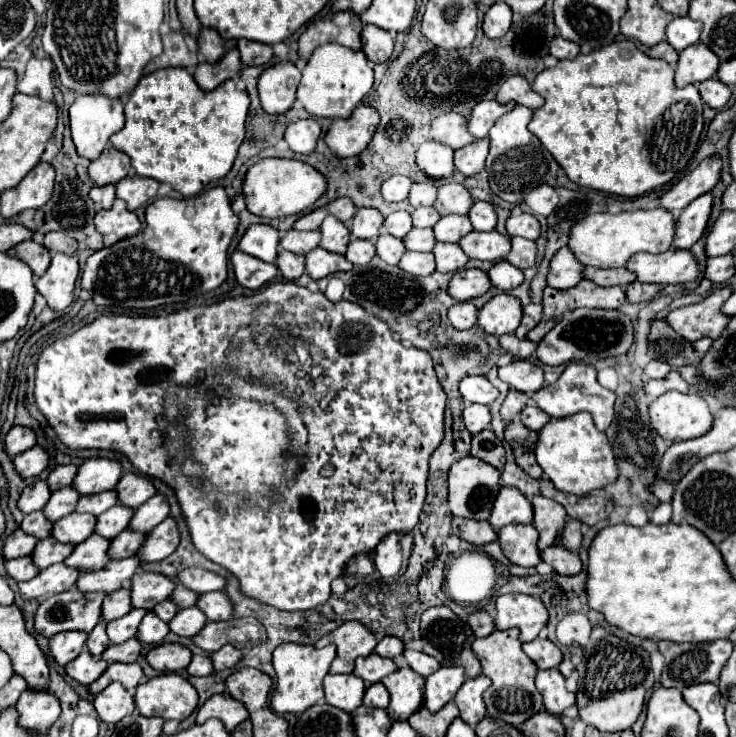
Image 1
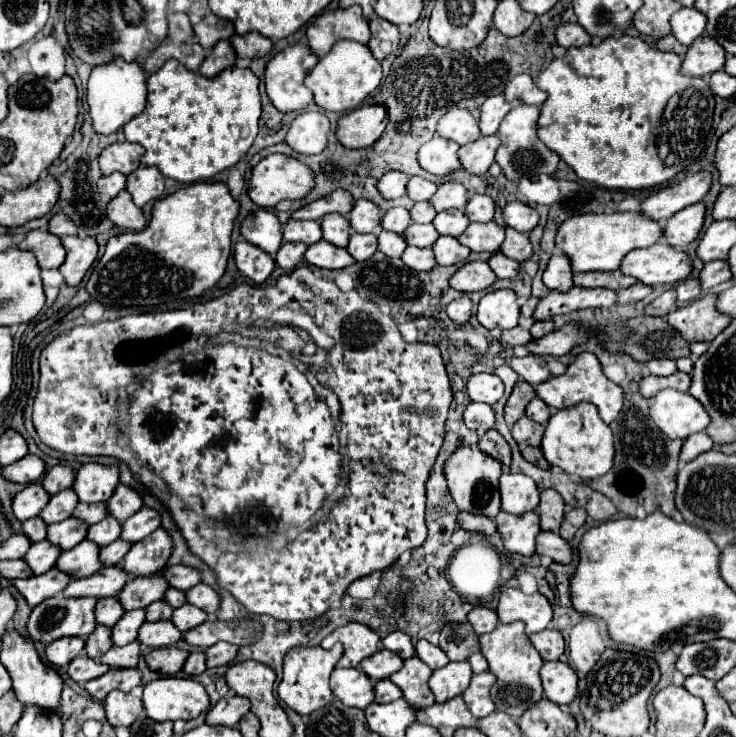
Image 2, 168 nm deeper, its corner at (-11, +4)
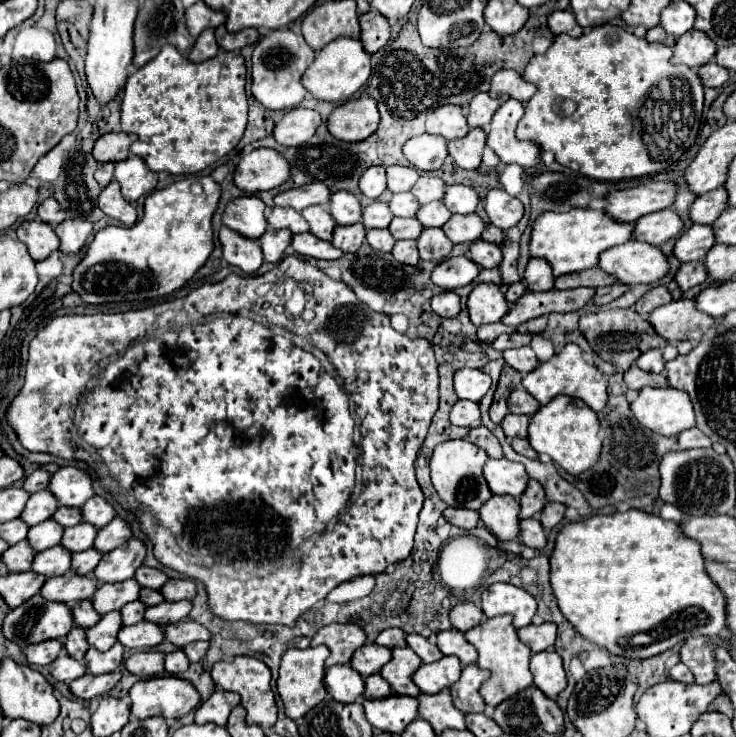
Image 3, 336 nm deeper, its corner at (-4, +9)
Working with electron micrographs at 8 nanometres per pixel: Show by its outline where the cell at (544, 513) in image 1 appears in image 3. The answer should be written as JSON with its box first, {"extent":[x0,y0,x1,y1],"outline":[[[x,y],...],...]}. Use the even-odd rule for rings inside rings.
{"extent":[520,479,548,519],"outline":[[[530,479],[526,491],[520,495],[520,519],[538,517],[546,503],[548,501],[544,495],[544,487],[540,487],[540,483],[536,483],[536,479]]]}

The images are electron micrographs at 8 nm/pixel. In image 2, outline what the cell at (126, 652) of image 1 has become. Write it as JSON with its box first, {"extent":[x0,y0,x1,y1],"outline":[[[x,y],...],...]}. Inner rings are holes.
{"extent":[101,640,141,668],"outline":[[[135,640],[127,646],[113,646],[107,654],[101,656],[101,662],[115,668],[135,668],[139,658],[141,658],[141,644]]]}

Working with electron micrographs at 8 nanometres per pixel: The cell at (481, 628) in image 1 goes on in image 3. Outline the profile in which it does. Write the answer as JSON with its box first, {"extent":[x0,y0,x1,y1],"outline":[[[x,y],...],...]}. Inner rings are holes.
{"extent":[450,603,484,633],"outline":[[[460,603],[460,605],[452,607],[452,611],[450,611],[452,627],[462,631],[462,633],[466,633],[468,629],[476,627],[482,619],[484,619],[484,613],[472,603]]]}

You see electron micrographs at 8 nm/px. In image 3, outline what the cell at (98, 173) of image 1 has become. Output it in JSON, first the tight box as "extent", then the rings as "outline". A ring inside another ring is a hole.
{"extent":[94,133,136,163],"outline":[[[104,133],[96,143],[94,143],[94,159],[98,163],[116,163],[122,159],[128,159],[130,155],[130,145],[136,139],[136,135],[130,133]]]}

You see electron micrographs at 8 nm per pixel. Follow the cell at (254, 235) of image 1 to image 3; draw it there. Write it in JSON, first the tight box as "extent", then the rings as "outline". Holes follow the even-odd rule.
{"extent":[222,195,266,239],"outline":[[[254,195],[236,197],[226,205],[222,213],[222,223],[248,239],[258,239],[266,229],[264,209],[266,205]]]}

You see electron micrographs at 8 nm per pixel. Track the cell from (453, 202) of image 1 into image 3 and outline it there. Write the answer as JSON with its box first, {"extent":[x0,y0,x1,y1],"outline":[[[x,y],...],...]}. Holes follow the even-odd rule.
{"extent":[410,175,444,205],"outline":[[[420,175],[420,179],[414,183],[414,187],[410,189],[412,195],[418,199],[420,205],[426,205],[430,201],[442,199],[444,197],[444,181],[432,175]]]}

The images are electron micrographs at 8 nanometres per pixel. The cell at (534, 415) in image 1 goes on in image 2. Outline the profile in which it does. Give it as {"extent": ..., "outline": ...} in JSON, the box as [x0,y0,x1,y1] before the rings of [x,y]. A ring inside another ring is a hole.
{"extent":[525,398,551,424],"outline":[[[533,398],[533,400],[527,404],[525,416],[527,416],[529,420],[533,420],[533,422],[547,424],[547,420],[551,418],[551,410],[547,408],[547,404],[543,404],[543,400],[539,400],[539,398]]]}

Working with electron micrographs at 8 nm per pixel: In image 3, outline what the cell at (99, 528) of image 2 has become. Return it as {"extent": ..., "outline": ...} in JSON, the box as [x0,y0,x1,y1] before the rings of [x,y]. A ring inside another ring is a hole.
{"extent":[60,523,96,553],"outline":[[[78,523],[76,527],[64,529],[64,535],[60,539],[60,545],[64,549],[68,549],[70,553],[78,553],[78,551],[86,551],[92,547],[94,539],[96,539],[96,527],[88,527],[88,523]]]}

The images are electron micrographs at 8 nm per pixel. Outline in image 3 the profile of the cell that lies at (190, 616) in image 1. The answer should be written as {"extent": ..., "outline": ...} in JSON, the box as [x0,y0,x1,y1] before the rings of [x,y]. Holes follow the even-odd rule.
{"extent":[144,601,192,627],"outline":[[[162,601],[162,603],[154,605],[154,607],[146,607],[144,619],[150,621],[150,623],[158,623],[160,627],[164,627],[168,623],[178,623],[178,621],[186,619],[190,609],[192,609],[190,601],[176,601],[176,603]]]}

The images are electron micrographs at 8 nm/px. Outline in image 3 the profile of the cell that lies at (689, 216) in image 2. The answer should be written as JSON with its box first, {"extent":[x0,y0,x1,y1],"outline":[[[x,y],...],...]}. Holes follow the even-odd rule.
{"extent":[632,209,682,247],"outline":[[[662,209],[636,219],[632,239],[660,247],[668,239],[678,237],[680,231],[682,231],[682,219],[672,209]]]}

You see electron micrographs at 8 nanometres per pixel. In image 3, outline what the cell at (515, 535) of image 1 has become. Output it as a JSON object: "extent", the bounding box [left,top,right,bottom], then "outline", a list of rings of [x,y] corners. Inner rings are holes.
{"extent":[480,495,520,541],"outline":[[[492,495],[480,507],[480,521],[498,541],[518,539],[520,503],[512,495]]]}

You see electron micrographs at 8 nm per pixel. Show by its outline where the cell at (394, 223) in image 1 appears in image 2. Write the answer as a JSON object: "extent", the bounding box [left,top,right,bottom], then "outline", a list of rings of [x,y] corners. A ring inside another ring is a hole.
{"extent":[383,208,411,234],"outline":[[[391,208],[383,214],[383,228],[385,230],[391,230],[391,232],[397,232],[397,234],[403,234],[409,226],[411,226],[411,216],[409,216],[409,210],[405,208]]]}

